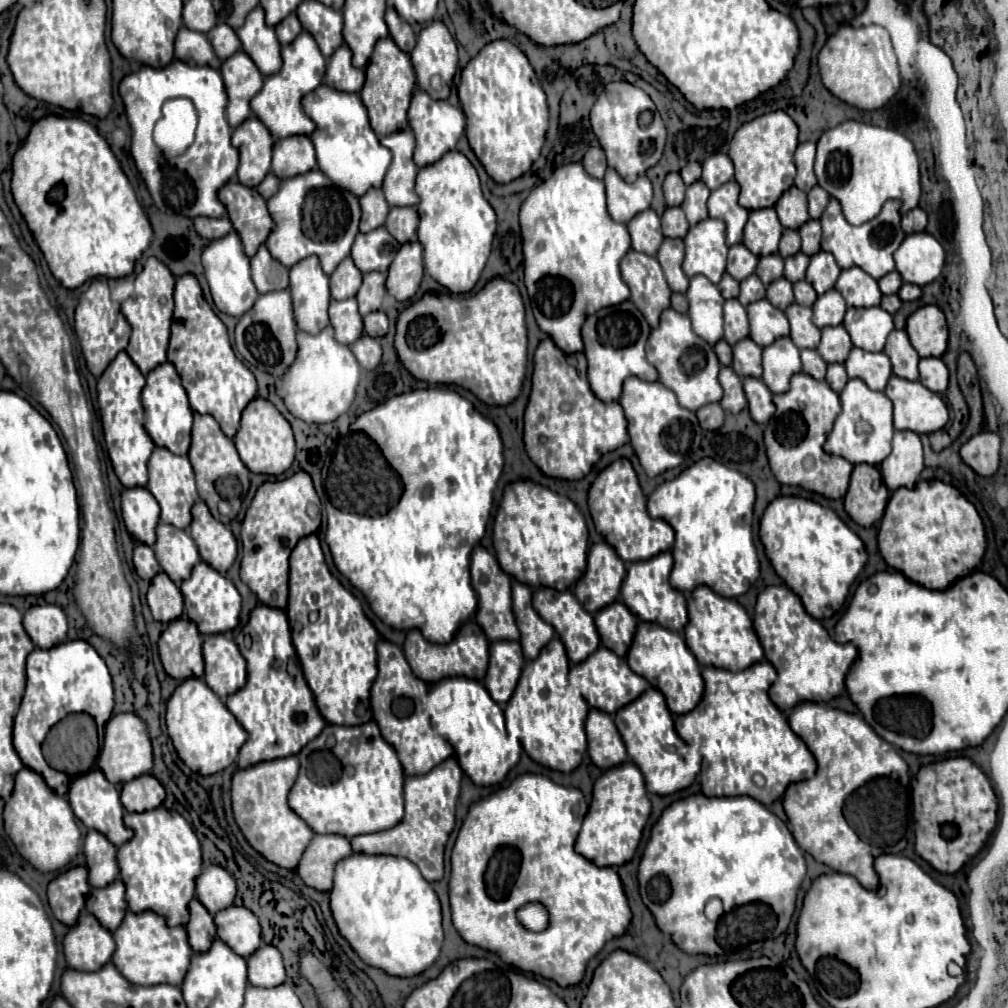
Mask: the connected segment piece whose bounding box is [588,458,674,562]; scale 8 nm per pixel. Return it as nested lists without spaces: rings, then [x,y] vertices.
[[[614,460],[596,476],[588,490],[588,506],[596,530],[606,538],[610,546],[614,546],[614,550],[620,554],[620,558],[624,558],[624,562],[652,558],[652,554],[660,554],[672,548],[674,530],[664,520],[654,520],[646,512],[646,498],[640,490],[630,460]]]

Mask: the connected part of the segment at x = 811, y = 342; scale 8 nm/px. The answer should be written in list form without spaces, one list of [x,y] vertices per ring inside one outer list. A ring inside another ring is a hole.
[[[792,302],[784,310],[788,322],[790,322],[790,338],[792,342],[804,350],[804,348],[816,348],[820,342],[820,328],[812,324],[812,308],[800,306]]]

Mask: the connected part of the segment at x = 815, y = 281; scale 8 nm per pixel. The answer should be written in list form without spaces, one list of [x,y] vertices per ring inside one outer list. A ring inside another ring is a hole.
[[[820,250],[818,254],[810,256],[806,280],[814,286],[814,290],[818,294],[824,294],[826,290],[834,288],[838,276],[840,276],[840,268],[838,268],[838,264],[830,252]]]

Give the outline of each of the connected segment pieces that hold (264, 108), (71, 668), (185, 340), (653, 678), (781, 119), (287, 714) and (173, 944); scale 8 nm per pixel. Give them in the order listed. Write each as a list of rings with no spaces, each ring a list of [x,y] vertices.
[[[302,30],[288,46],[282,48],[282,68],[276,74],[266,76],[262,90],[250,100],[250,108],[252,108],[254,116],[260,118],[260,122],[264,122],[264,126],[268,126],[274,140],[288,138],[294,134],[306,134],[306,136],[312,134],[312,130],[316,126],[304,114],[300,100],[304,94],[316,90],[316,86],[322,84],[324,66],[326,66],[326,58],[320,54],[320,48],[318,48],[316,40],[312,38],[312,34],[308,34],[306,30]]]
[[[84,640],[64,642],[48,650],[34,648],[26,658],[26,676],[26,692],[14,718],[14,750],[20,756],[22,764],[38,772],[54,794],[66,796],[72,778],[68,778],[68,774],[56,774],[56,770],[52,770],[44,762],[44,756],[40,754],[44,730],[48,730],[52,722],[58,722],[60,718],[64,718],[64,714],[70,714],[72,710],[84,710],[86,714],[92,714],[96,722],[108,722],[114,708],[112,676],[100,654]]]
[[[184,274],[176,278],[174,300],[176,308],[172,318],[168,362],[172,362],[176,372],[180,374],[182,386],[190,398],[190,408],[198,414],[214,416],[222,432],[232,438],[238,430],[242,410],[256,396],[256,378],[236,358],[230,346],[228,330],[214,314],[210,304],[204,300],[202,288],[194,274]]]
[[[640,620],[626,660],[632,672],[644,676],[652,686],[656,686],[666,696],[672,714],[686,714],[696,706],[696,702],[700,702],[704,692],[700,666],[678,632],[662,628],[660,624],[648,624]]]
[[[784,110],[758,116],[736,130],[728,156],[732,158],[736,168],[734,180],[740,184],[740,204],[746,210],[774,206],[782,196],[782,192],[786,192],[794,184],[796,166],[792,162],[792,156],[796,146],[798,146],[798,126]]]
[[[258,604],[250,612],[246,626],[240,628],[236,644],[246,660],[248,678],[246,684],[224,702],[248,734],[244,746],[240,748],[238,766],[248,768],[258,762],[298,754],[312,738],[320,734],[326,722],[320,716],[302,674],[288,674],[288,662],[296,656],[296,650],[290,638],[286,612]]]
[[[126,912],[122,924],[112,932],[116,950],[112,954],[114,966],[120,970],[128,982],[138,986],[154,986],[154,984],[172,984],[180,986],[184,980],[184,970],[188,970],[188,962],[192,958],[192,948],[188,946],[188,936],[184,934],[184,926],[170,928],[164,918],[152,912]]]

